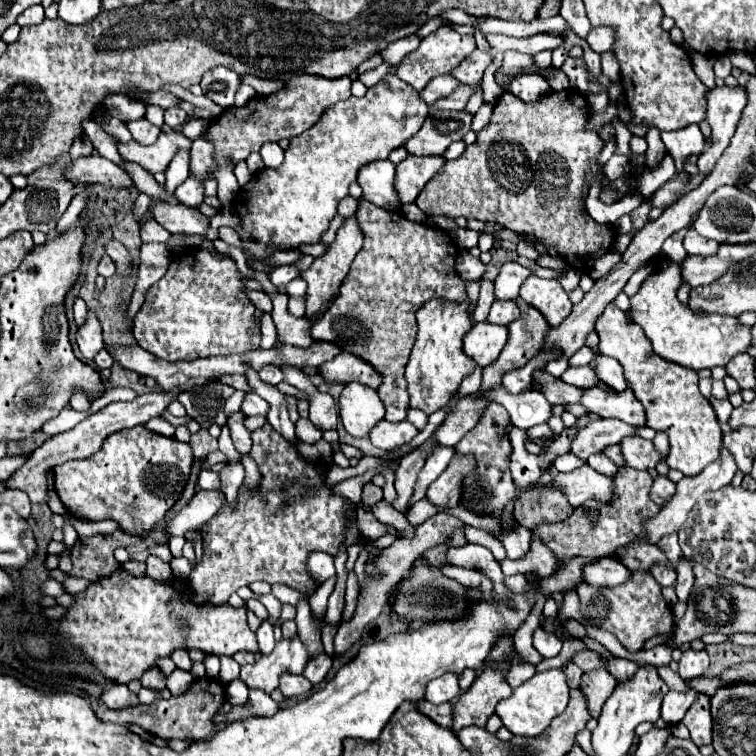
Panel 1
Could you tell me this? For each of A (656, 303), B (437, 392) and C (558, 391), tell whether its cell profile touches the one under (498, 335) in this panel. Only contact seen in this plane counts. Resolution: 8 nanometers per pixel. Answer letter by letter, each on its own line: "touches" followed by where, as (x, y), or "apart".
A: apart
B: touches (464, 350)
C: apart

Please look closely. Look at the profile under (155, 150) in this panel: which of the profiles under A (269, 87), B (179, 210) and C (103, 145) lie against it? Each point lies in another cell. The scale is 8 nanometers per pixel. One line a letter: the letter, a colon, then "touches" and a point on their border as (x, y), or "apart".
A: apart
B: apart
C: touches (118, 151)

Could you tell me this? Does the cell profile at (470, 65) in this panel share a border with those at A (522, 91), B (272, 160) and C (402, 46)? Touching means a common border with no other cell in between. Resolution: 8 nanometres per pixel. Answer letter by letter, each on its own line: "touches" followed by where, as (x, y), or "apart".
A: apart
B: apart
C: apart

